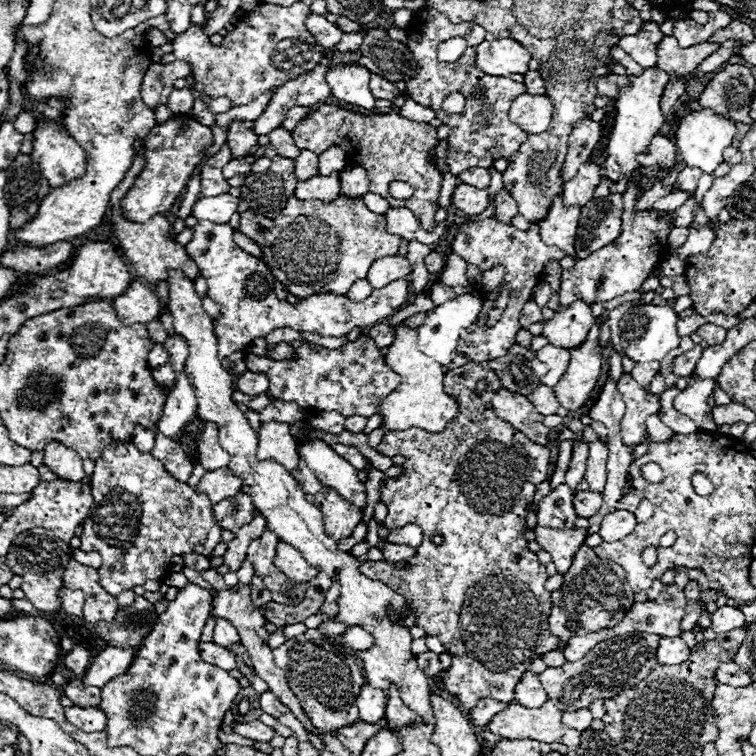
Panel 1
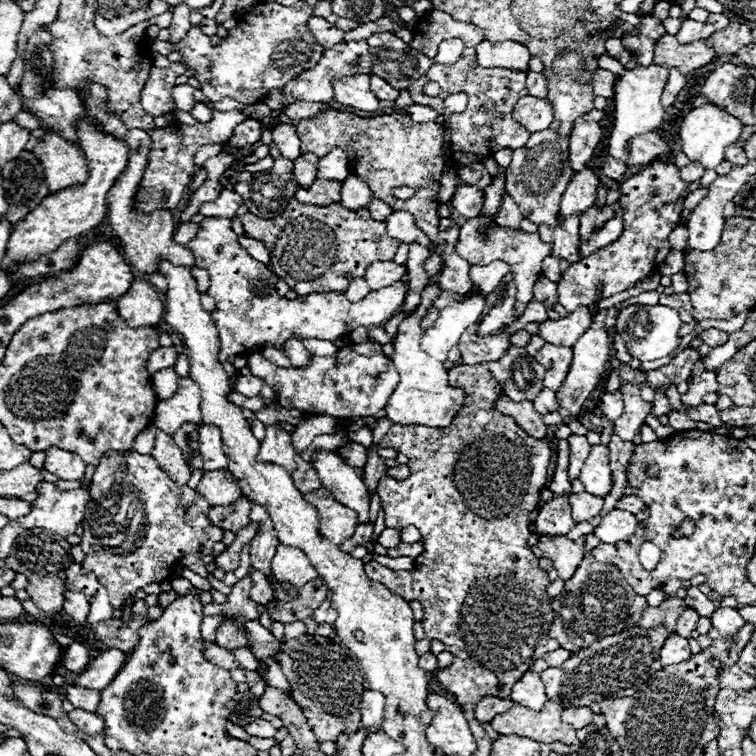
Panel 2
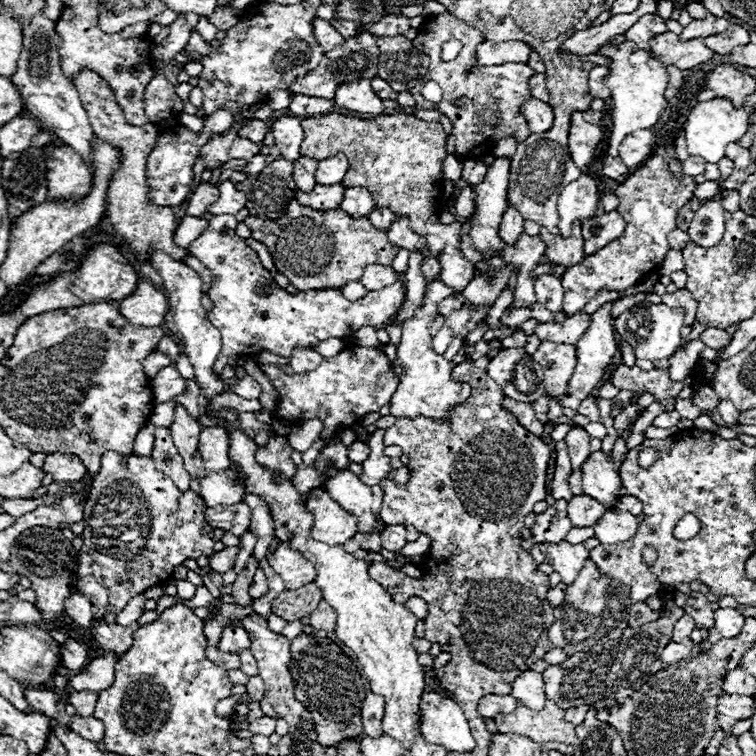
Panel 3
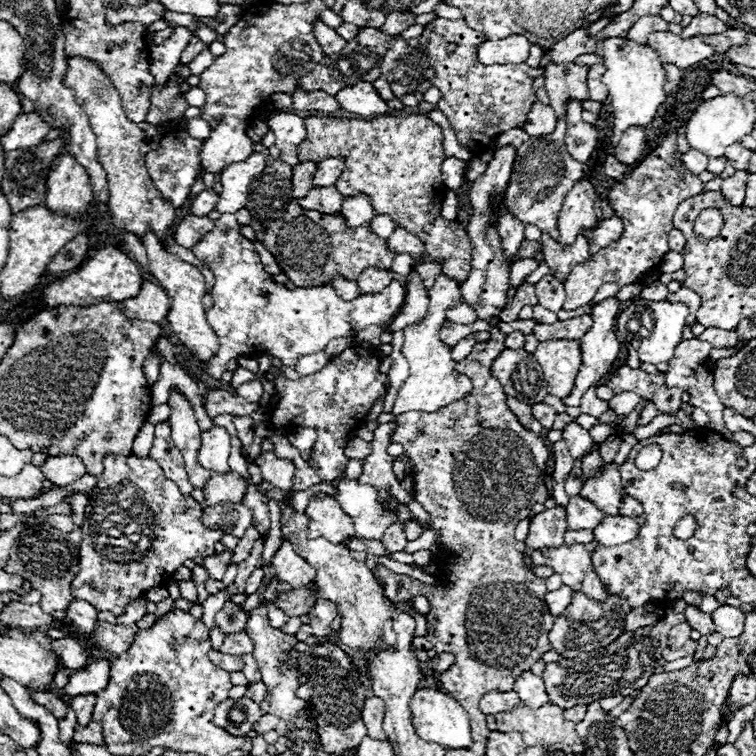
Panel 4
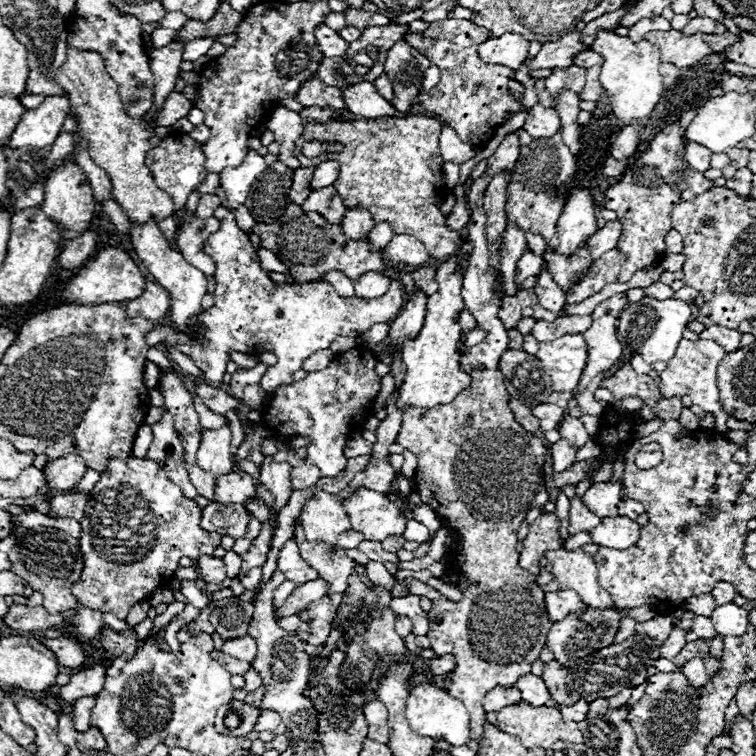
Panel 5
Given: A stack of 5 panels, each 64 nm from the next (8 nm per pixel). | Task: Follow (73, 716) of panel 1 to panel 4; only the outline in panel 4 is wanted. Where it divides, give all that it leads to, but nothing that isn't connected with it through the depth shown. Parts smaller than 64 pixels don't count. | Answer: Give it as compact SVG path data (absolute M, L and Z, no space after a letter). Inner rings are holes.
M90 722L90 726L86 726L86 728L76 726L74 740L76 742L88 742L88 744L94 744L94 746L104 746L102 726L98 726L98 722Z

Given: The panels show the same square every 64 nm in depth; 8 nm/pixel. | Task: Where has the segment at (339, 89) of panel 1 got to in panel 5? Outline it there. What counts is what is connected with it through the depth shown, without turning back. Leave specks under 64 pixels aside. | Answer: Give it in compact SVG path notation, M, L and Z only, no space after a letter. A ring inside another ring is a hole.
M360 82L354 86L344 88L344 98L346 106L350 112L364 120L378 120L378 118L394 118L398 110L378 94L372 82Z

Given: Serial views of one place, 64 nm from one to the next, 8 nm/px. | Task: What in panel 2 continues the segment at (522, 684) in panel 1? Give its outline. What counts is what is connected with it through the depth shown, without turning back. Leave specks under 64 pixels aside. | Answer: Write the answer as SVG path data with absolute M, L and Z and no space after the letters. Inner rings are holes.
M536 672L522 674L522 678L514 684L510 698L516 704L522 704L526 708L542 710L542 706L546 704L548 698L546 698L546 692L544 692L544 684L540 680L540 674L536 674Z

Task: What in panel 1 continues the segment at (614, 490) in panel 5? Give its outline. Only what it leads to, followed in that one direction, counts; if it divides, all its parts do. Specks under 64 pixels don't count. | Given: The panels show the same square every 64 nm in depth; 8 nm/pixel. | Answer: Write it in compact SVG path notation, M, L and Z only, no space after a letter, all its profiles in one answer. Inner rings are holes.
M598 440L590 442L590 454L586 462L586 474L584 480L588 482L588 490L602 492L606 486L606 460L608 460L608 448ZM602 468L604 468L604 486L602 486Z

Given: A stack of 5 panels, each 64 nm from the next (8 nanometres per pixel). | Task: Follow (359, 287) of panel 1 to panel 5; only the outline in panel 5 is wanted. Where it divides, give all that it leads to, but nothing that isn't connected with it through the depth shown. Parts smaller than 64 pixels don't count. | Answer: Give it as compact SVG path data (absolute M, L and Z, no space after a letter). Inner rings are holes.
M330 270L328 274L324 274L322 280L328 282L340 296L346 296L346 298L354 296L354 282L352 282L350 278L346 278L342 272L338 272L338 270Z

